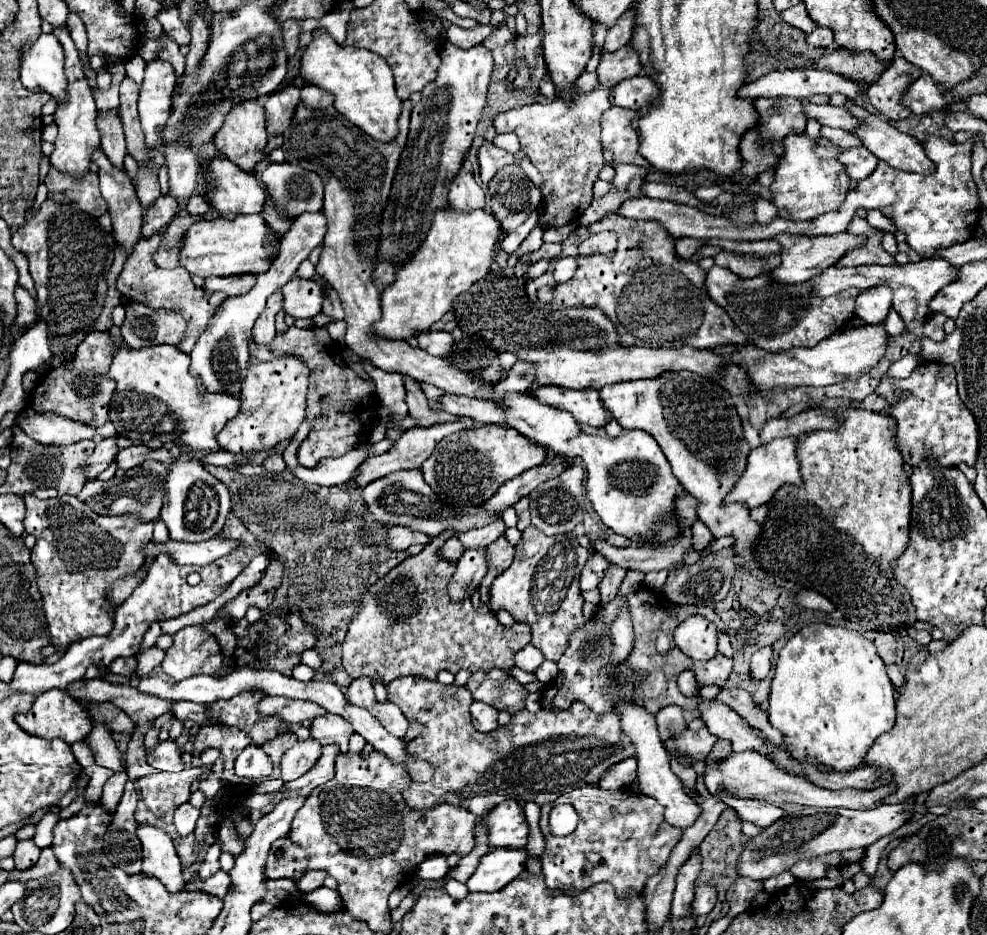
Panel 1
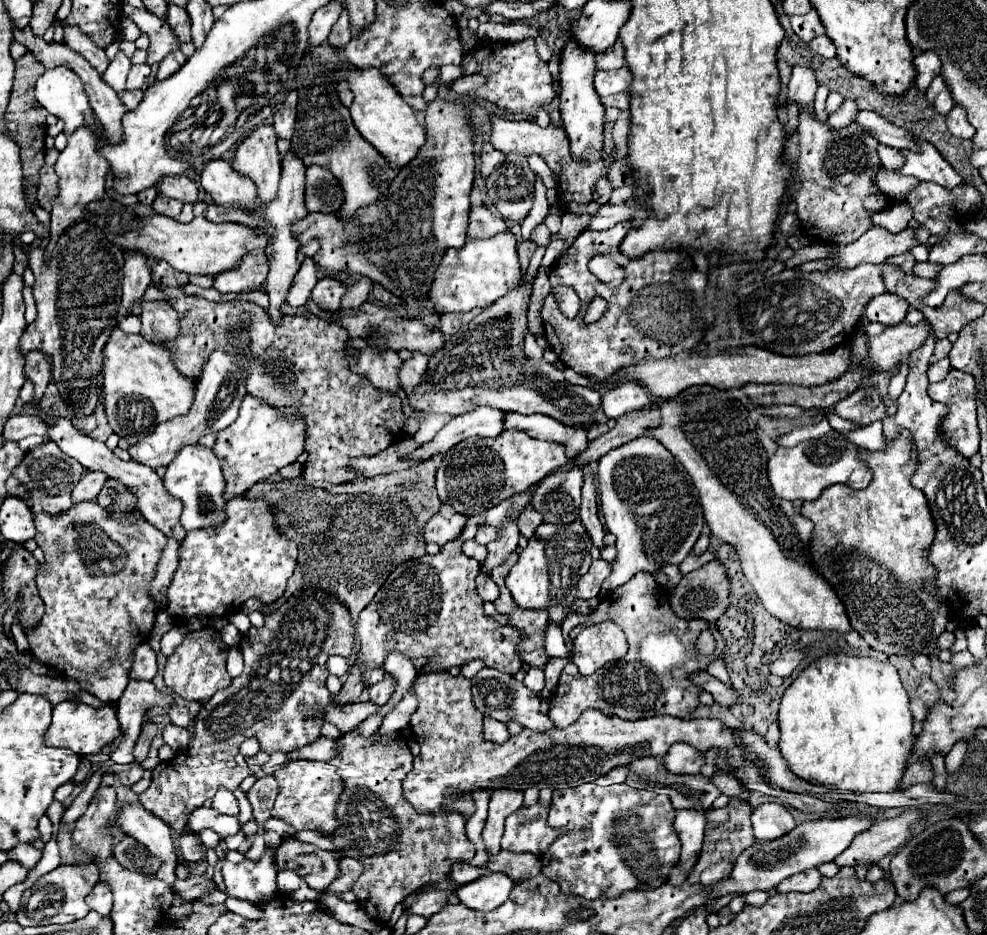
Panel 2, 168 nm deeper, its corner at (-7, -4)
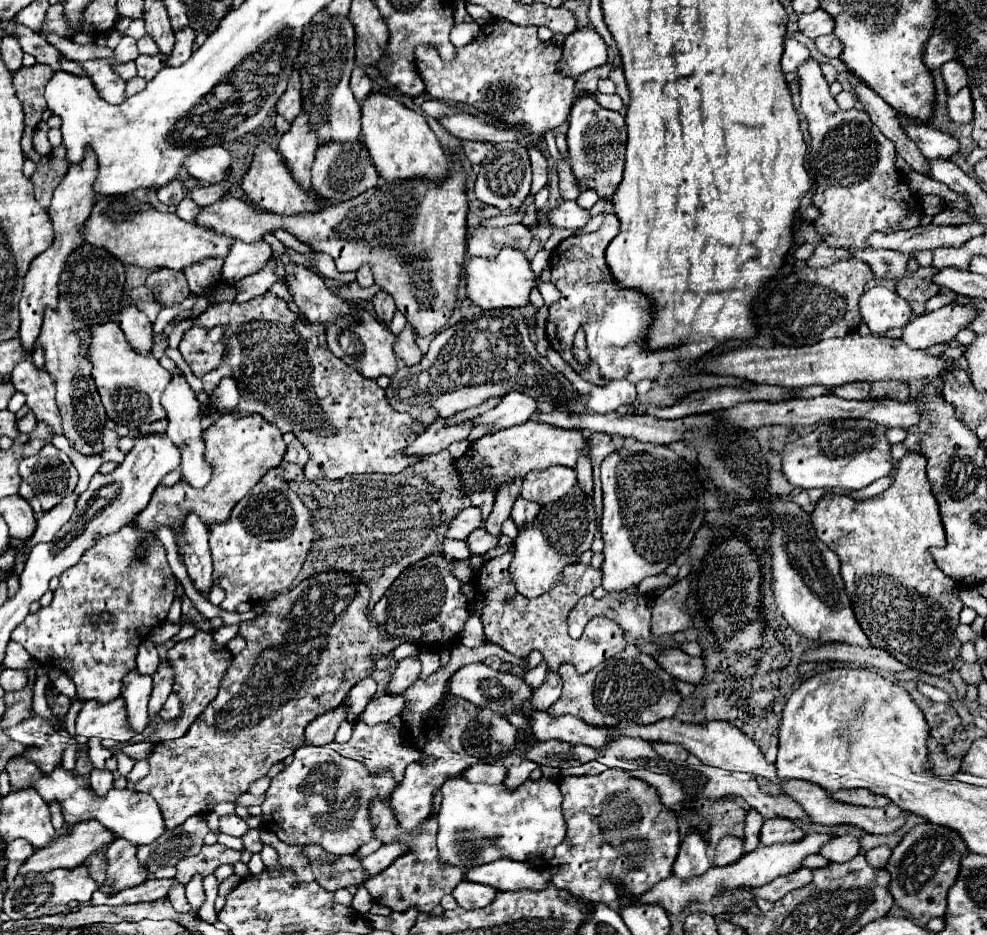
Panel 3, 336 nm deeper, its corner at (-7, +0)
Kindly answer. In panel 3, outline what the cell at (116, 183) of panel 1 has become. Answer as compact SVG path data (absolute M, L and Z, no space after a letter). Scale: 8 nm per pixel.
M125 306L119 316L119 326L125 332L129 344L139 354L151 354L153 348L153 324L135 306Z

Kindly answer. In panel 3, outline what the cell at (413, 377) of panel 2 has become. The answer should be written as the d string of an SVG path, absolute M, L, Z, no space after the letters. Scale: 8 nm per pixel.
M405 326L397 336L395 336L395 354L401 362L405 362L407 366L419 364L421 362L421 350L415 344L415 332L411 326Z

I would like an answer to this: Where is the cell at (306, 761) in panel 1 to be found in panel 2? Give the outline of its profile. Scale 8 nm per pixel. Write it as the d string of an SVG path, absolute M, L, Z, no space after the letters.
M293 760L275 772L275 780L279 784L279 794L271 810L273 818L283 818L297 830L319 830L323 834L331 834L337 828L333 810L335 800L343 790L343 782L339 780L333 764L319 760Z

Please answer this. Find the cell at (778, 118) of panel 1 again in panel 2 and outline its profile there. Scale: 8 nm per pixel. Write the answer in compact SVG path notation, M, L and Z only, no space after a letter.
M795 66L789 80L789 92L785 104L797 104L799 110L813 110L813 96L817 90L815 74L805 66Z

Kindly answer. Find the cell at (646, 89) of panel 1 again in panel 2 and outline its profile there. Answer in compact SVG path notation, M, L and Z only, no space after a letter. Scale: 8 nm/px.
M619 92L619 94L611 94L611 96L605 96L601 98L601 102L605 106L615 106L619 110L629 110L629 102L631 102L631 96L627 92Z

